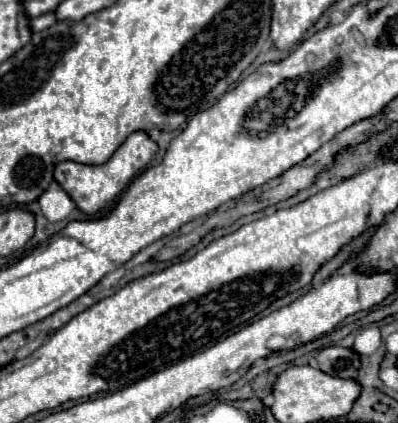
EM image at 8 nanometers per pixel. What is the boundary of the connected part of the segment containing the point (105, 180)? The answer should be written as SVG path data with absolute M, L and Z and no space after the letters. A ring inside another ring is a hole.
M137 131L125 139L125 143L113 153L113 157L105 165L79 165L73 161L59 163L55 167L55 181L67 191L67 195L75 201L81 213L95 215L107 205L111 205L123 193L123 189L131 183L131 179L151 163L155 153L157 153L157 143L151 141L147 133Z

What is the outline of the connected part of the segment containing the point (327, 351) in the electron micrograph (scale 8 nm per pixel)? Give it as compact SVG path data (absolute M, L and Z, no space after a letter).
M325 347L315 355L317 367L333 377L355 379L359 373L359 355L345 347Z

